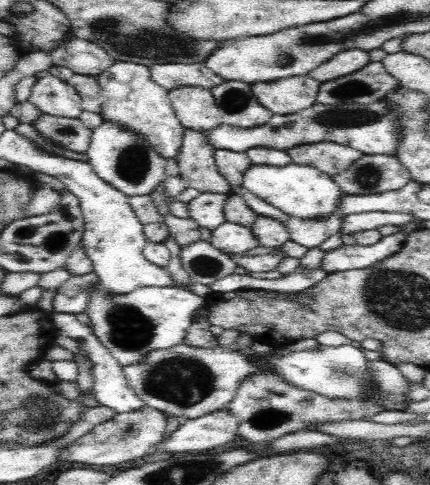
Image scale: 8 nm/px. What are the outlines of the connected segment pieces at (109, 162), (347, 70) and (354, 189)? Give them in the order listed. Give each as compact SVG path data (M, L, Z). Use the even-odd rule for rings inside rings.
M102 120L100 126L93 130L87 155L88 163L103 181L129 196L130 206L143 225L164 222L164 215L158 211L149 194L154 192L154 188L167 176L164 173L166 159L148 143L146 137L118 123Z
M350 49L335 55L318 68L310 71L309 75L323 83L356 72L372 62L366 50Z
M363 154L352 166L332 177L344 193L356 195L398 190L411 181L410 171L400 162L400 159L396 155L388 154Z

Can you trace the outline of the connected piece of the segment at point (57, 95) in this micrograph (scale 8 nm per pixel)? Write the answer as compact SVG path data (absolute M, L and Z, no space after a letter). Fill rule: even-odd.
M53 75L37 78L28 101L36 105L43 114L79 118L83 111L78 91Z

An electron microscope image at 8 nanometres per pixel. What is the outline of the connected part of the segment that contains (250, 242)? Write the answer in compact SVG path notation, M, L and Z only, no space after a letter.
M226 221L213 230L210 242L226 254L245 253L246 250L259 246L253 227L232 221Z

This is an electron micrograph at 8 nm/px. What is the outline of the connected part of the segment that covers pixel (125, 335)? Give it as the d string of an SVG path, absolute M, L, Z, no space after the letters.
M99 286L91 289L91 300L85 311L93 325L94 335L100 343L116 358L120 366L130 366L142 362L142 358L148 353L167 350L179 346L185 342L187 331L190 329L193 315L198 308L205 307L205 298L193 294L189 290L171 286L142 286L128 295L108 295L106 291L100 291Z

